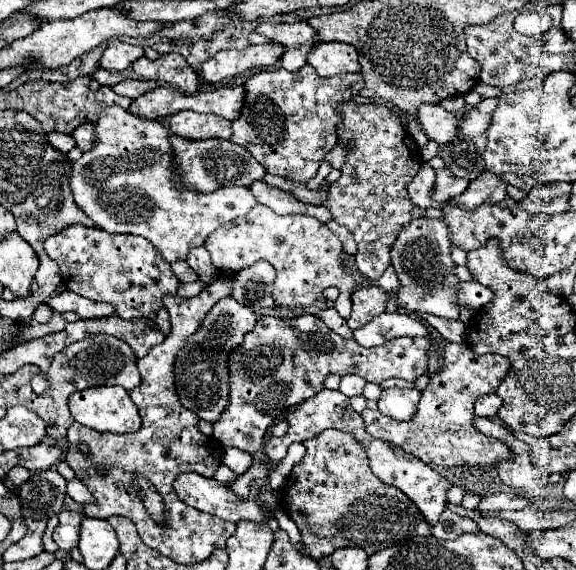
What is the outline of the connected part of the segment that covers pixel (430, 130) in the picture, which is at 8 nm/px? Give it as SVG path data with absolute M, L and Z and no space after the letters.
M421 104L419 120L427 138L445 144L451 142L459 130L459 120L453 112L445 110L441 104Z

